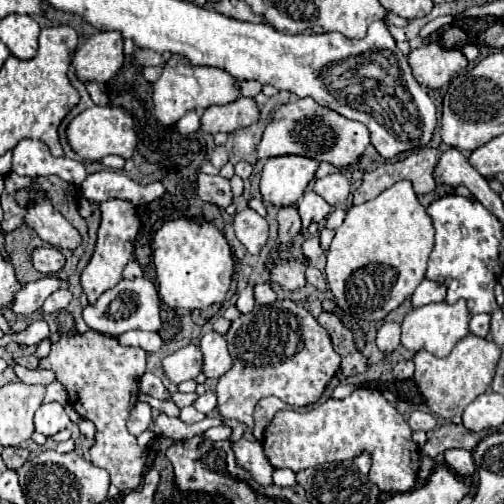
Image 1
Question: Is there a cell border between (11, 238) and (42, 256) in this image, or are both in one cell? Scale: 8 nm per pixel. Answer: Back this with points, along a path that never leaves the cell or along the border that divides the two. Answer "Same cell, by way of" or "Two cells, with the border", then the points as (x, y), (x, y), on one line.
Two cells, with the border (43, 276), (42, 273), (39, 273), (39, 271), (37, 271), (33, 267), (33, 263), (31, 263), (30, 256), (33, 252), (33, 249), (45, 245)

